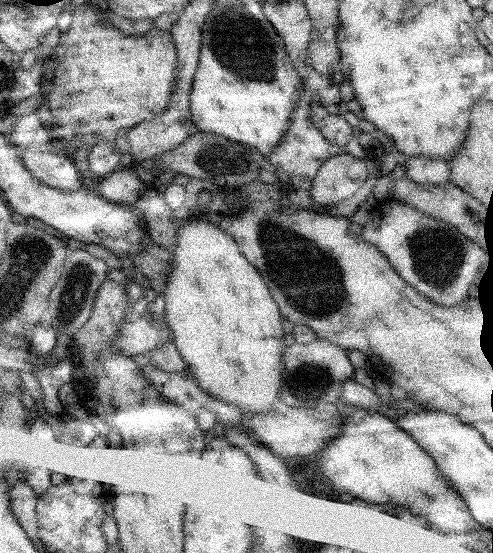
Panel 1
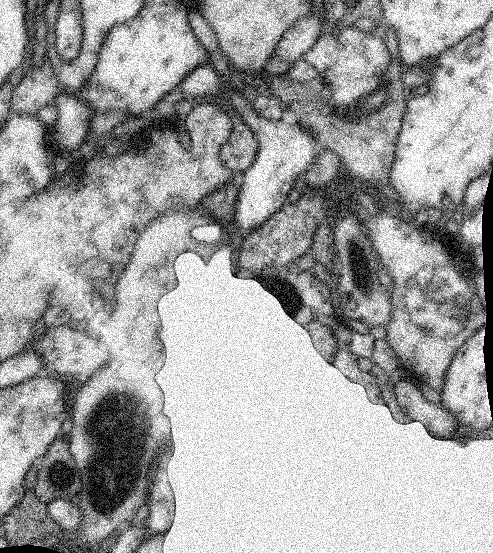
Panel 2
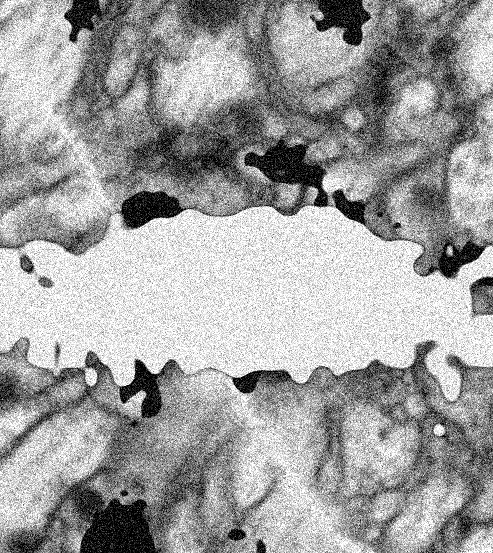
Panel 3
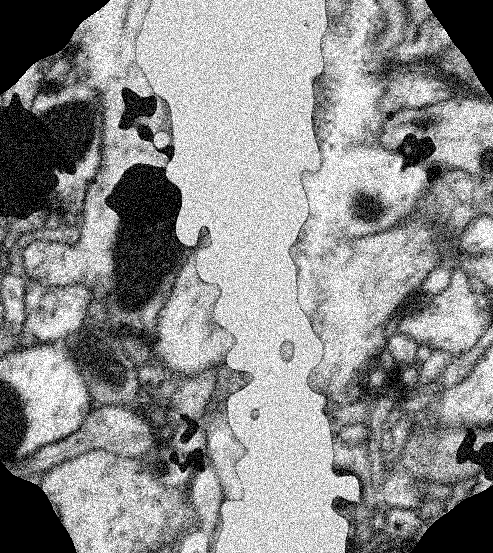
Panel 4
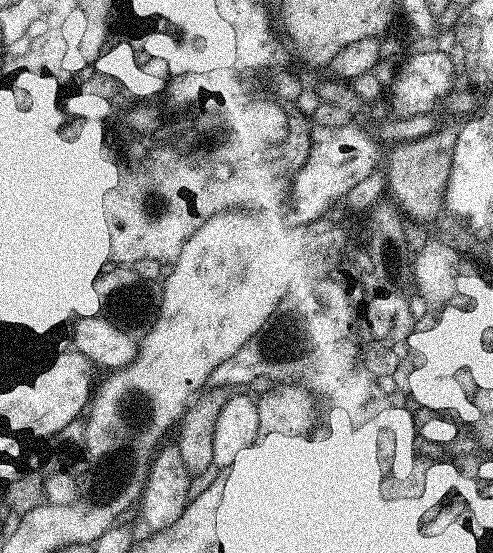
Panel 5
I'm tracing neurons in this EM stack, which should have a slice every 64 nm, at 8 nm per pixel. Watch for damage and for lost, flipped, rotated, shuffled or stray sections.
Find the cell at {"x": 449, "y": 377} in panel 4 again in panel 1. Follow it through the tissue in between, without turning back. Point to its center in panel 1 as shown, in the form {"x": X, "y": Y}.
{"x": 21, "y": 499}

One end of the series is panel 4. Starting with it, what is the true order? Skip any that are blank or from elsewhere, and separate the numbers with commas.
4, 1, 3, 5, 2

